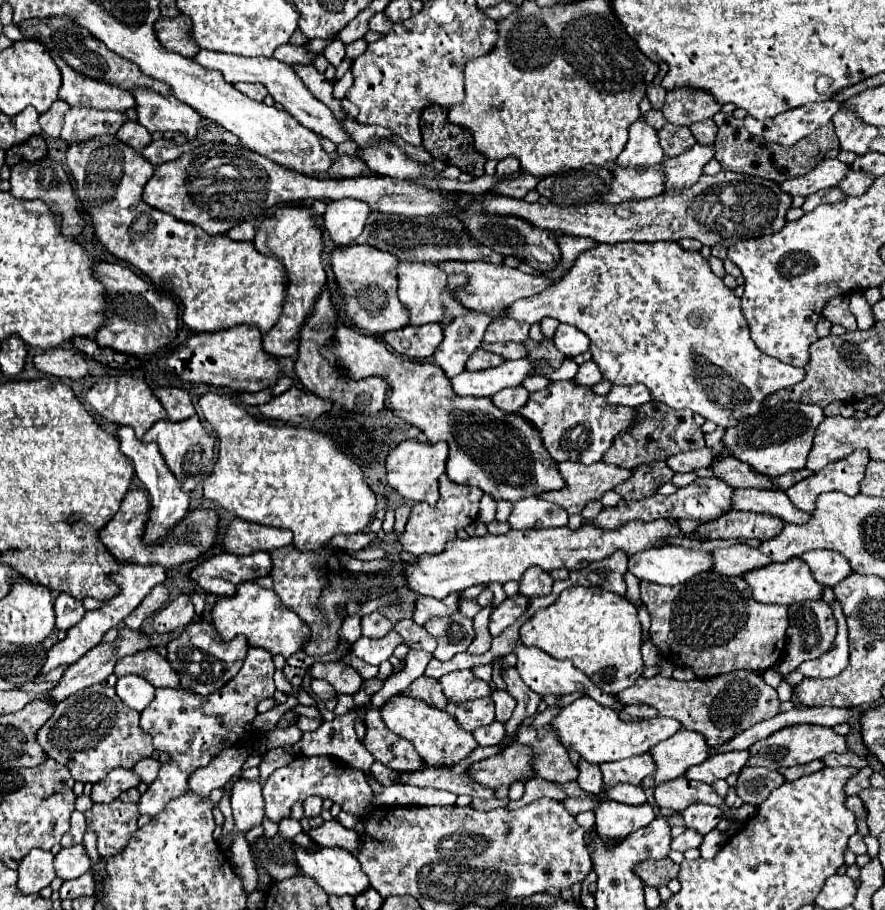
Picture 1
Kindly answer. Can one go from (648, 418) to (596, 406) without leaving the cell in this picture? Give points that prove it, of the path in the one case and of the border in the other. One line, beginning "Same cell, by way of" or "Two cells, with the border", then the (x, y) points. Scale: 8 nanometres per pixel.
Two cells, with the border (602, 460), (605, 453), (609, 451), (611, 445), (615, 442), (615, 439), (621, 433), (626, 433), (635, 424), (635, 421), (638, 420), (636, 408)

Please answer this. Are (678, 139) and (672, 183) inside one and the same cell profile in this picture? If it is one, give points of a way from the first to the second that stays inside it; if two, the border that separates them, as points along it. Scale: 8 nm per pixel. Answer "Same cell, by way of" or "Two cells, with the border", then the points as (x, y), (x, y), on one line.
Two cells, with the border (665, 158), (678, 157), (697, 143)

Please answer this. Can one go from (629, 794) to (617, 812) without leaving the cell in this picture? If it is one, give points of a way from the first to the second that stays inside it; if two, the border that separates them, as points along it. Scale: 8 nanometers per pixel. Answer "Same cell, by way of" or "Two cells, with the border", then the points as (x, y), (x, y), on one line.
Two cells, with the border (605, 798), (608, 800), (613, 800), (619, 803), (624, 803), (625, 805), (632, 806), (639, 806), (648, 803)

